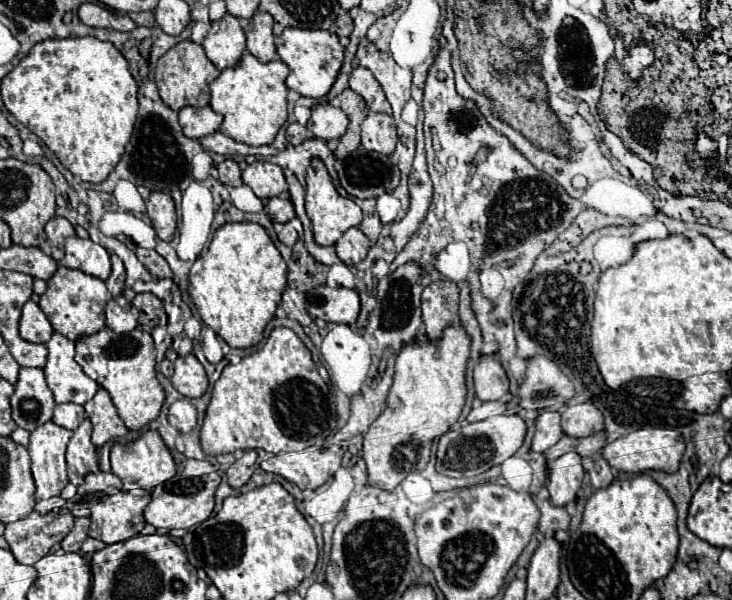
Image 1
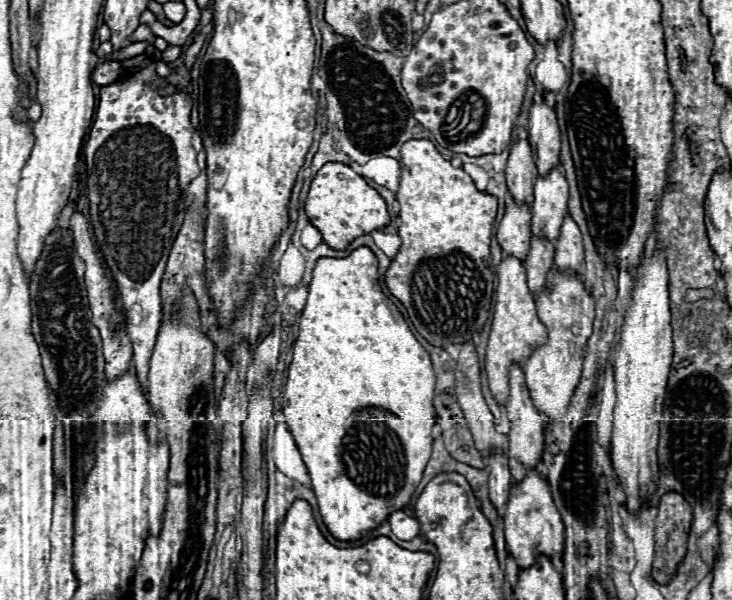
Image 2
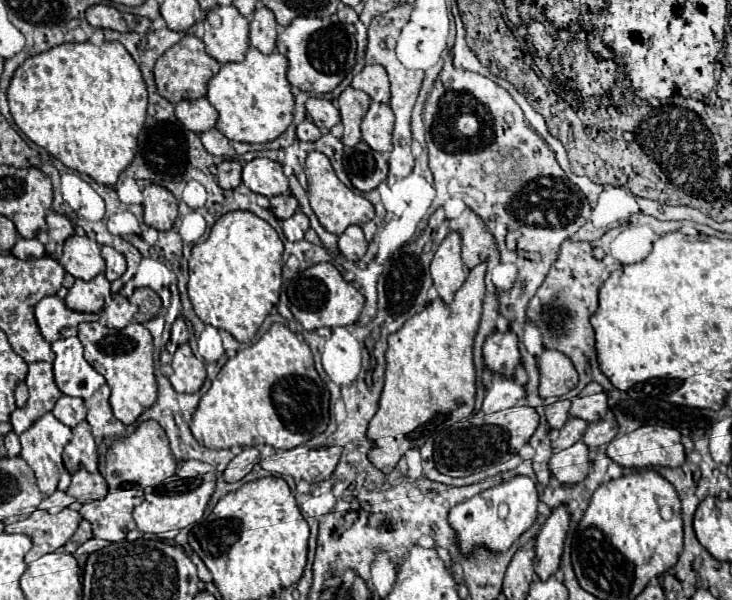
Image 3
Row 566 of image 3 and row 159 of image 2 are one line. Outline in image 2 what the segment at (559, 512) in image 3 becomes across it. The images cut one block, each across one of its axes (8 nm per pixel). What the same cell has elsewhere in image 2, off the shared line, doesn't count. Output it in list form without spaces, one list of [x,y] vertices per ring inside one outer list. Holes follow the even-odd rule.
[[[534,102],[528,116],[530,146],[536,154],[538,174],[548,174],[558,166],[560,156],[560,130],[556,122],[556,112],[546,102]]]

